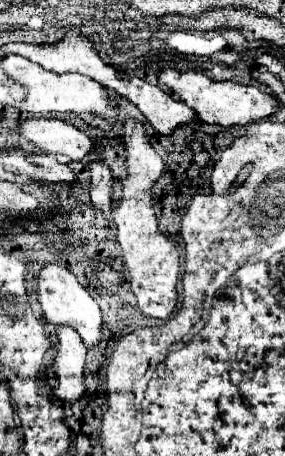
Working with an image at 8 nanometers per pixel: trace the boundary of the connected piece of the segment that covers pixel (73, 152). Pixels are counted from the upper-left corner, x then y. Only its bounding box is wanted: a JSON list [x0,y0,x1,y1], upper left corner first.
[19,118,97,162]

